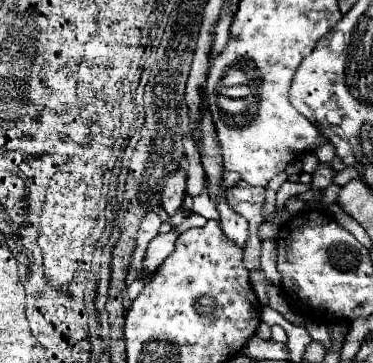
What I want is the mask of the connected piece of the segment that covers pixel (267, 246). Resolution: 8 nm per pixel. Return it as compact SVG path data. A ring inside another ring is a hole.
M263 241L261 243L261 269L265 271L267 279L271 281L271 285L281 287L281 273L275 267L277 261L277 247L273 241Z

